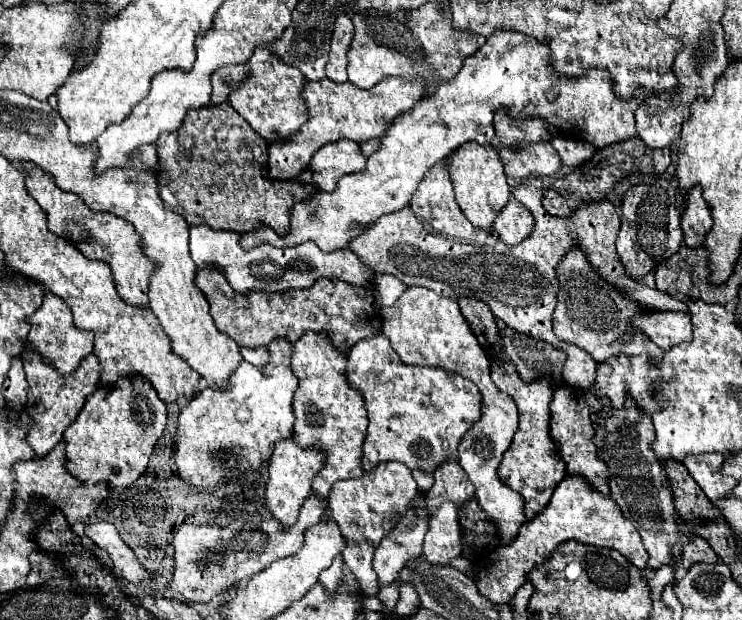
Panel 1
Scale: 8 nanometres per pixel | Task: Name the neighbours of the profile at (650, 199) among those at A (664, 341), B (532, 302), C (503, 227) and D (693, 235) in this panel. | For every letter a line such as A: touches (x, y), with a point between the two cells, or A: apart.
A: apart
B: touches (618, 253)
C: apart
D: touches (680, 226)

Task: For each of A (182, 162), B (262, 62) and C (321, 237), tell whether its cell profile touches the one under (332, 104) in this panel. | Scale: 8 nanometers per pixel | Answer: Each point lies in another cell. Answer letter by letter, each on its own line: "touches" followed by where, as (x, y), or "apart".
A: touches (266, 169)
B: touches (301, 124)
C: touches (398, 115)

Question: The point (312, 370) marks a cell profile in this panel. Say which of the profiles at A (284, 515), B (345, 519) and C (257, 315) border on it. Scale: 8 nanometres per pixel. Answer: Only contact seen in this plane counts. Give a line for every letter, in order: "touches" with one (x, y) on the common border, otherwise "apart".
A: touches (318, 450)
B: touches (341, 480)
C: touches (326, 336)

